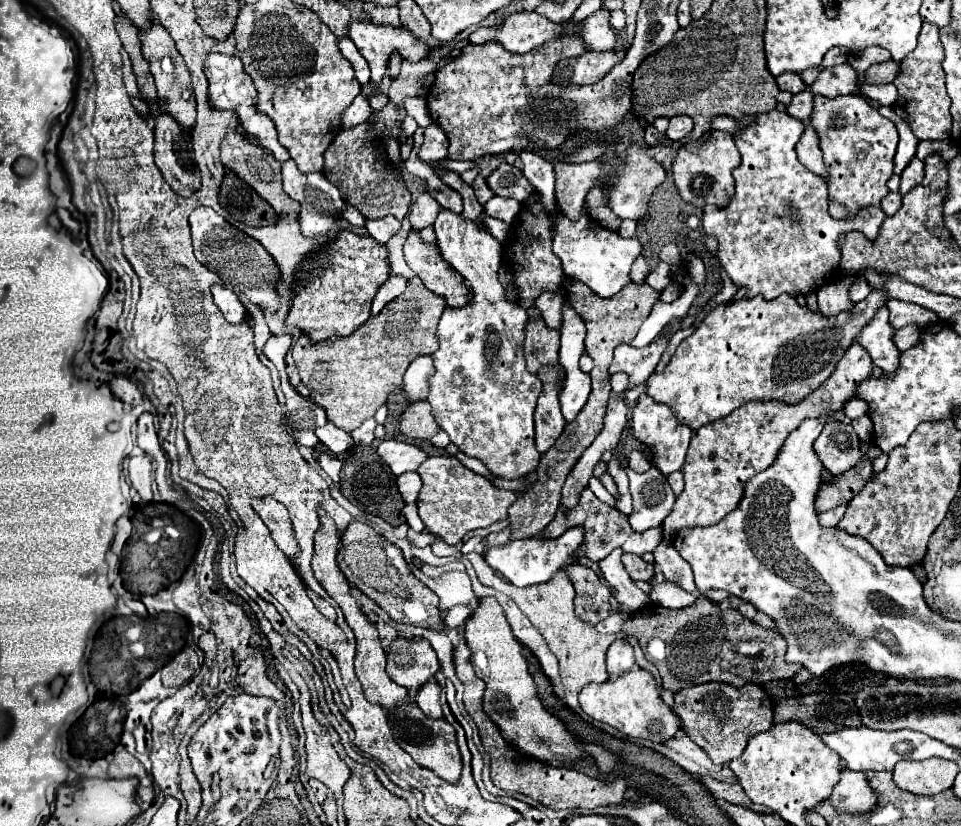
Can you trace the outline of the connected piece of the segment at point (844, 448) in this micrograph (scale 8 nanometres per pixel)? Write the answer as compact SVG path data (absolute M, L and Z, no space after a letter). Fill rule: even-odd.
M843 421L827 423L813 447L825 469L829 469L833 475L841 475L865 459L875 461L881 455L881 449L877 449L875 445L871 445L869 451L863 453L861 441L855 435L853 427Z

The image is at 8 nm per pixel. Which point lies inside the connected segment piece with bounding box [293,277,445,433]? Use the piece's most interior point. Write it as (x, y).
(349, 377)

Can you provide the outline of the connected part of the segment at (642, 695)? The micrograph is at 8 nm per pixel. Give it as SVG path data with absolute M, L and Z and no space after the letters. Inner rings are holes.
M641 667L623 673L623 677L617 677L615 681L609 679L601 685L585 685L585 689L579 693L579 705L589 717L609 723L629 737L665 743L679 731L679 721L675 719L675 713L663 703L655 687L655 677Z

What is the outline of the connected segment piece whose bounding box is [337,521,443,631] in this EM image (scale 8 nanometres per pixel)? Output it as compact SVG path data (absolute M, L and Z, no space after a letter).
M353 521L341 535L341 549L337 555L339 567L349 583L359 587L369 599L373 599L393 621L409 623L425 629L443 629L443 617L439 609L439 597L421 583L409 569L403 551L375 533L367 523Z

